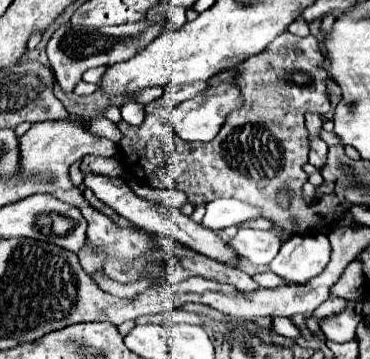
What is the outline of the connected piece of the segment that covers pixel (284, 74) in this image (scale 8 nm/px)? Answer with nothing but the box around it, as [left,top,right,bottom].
[118,32,354,240]

